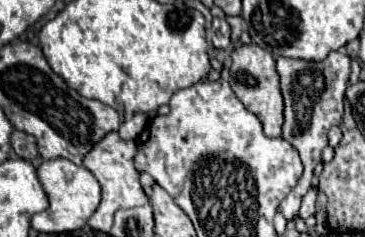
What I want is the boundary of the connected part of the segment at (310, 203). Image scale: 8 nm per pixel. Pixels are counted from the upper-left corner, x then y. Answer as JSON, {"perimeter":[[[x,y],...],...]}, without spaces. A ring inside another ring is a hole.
{"perimeter":[[[313,187],[313,189],[309,189],[307,195],[303,197],[303,203],[301,203],[301,207],[299,207],[299,217],[301,217],[301,219],[307,219],[307,217],[311,217],[311,215],[315,213],[317,193],[319,193],[319,191]]]}

